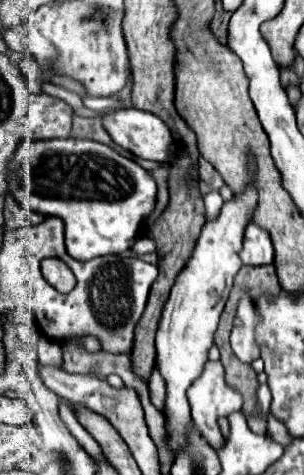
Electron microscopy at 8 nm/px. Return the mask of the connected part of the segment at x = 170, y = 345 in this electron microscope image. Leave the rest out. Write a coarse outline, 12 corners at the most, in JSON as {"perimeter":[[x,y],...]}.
{"perimeter":[[249,184],[203,224],[157,330],[171,452],[257,208]]}

